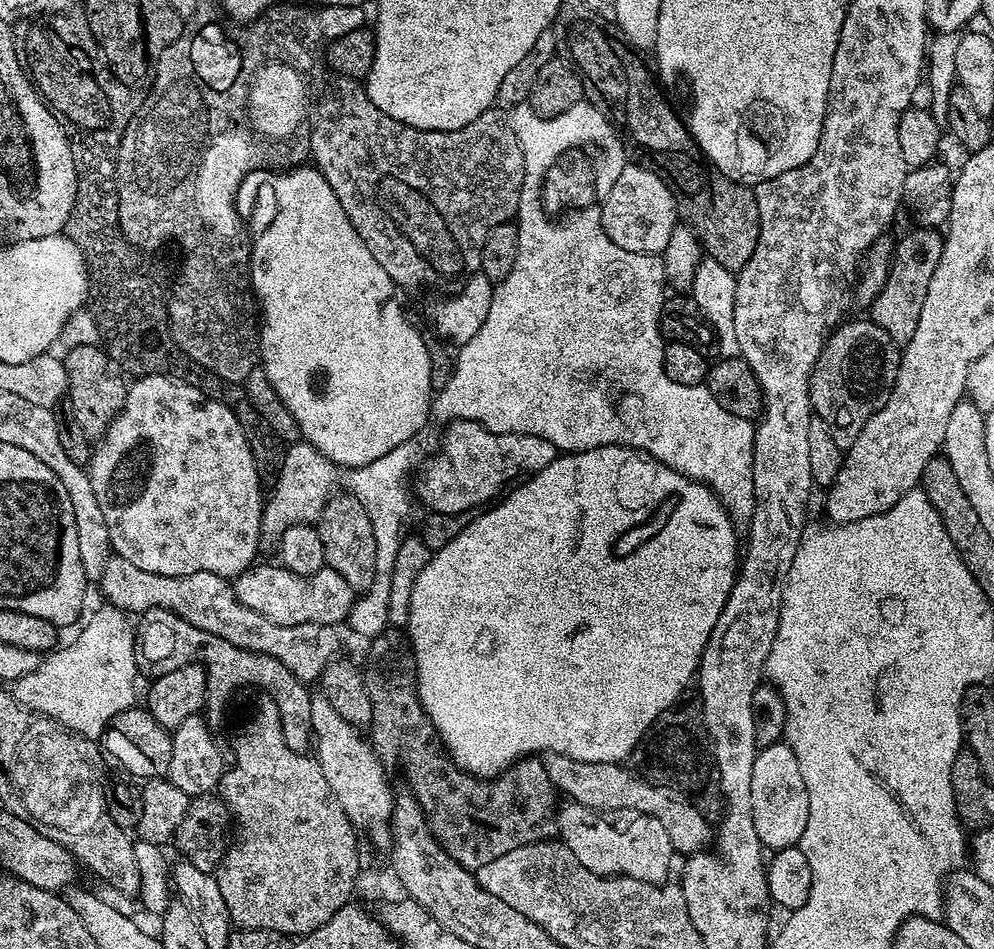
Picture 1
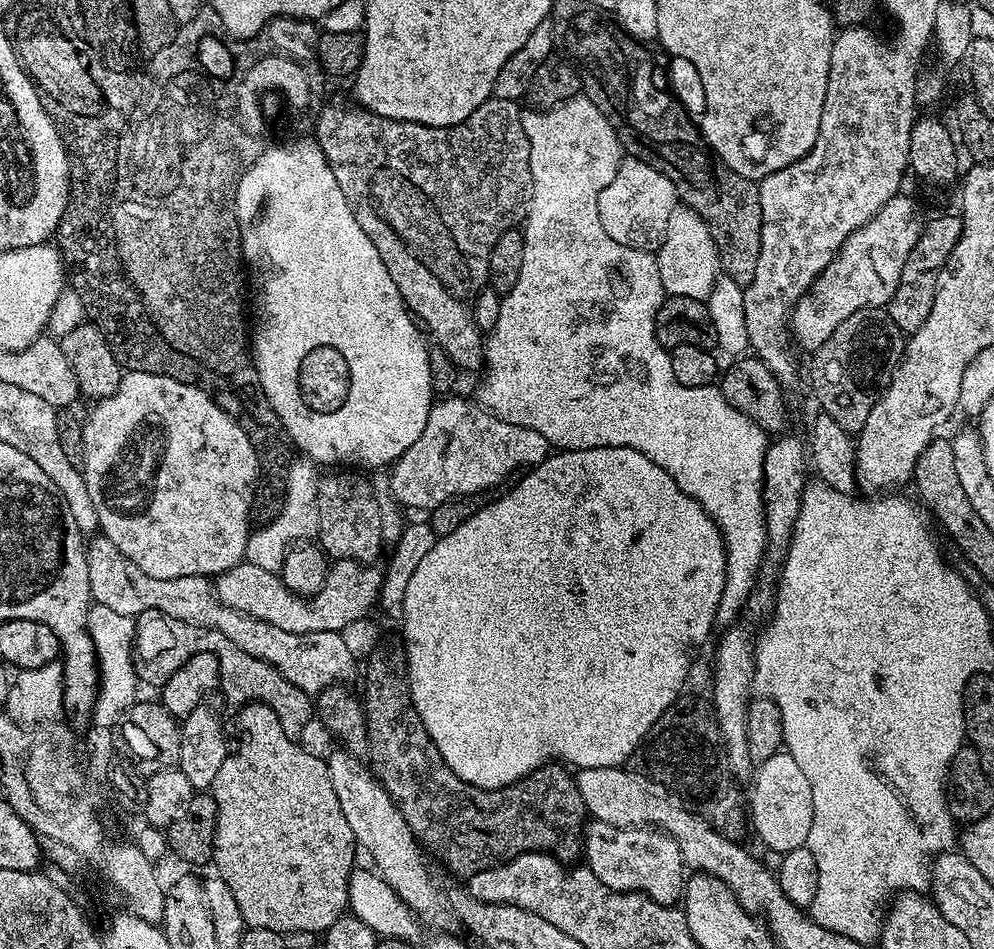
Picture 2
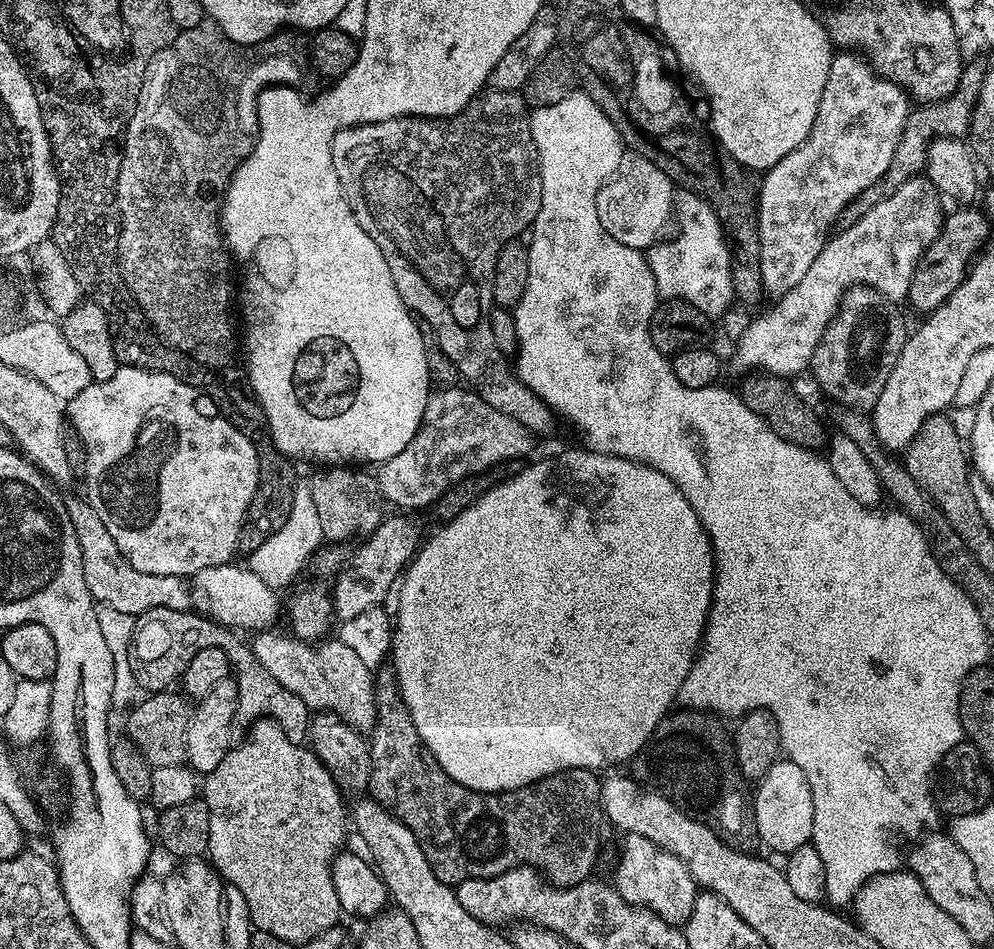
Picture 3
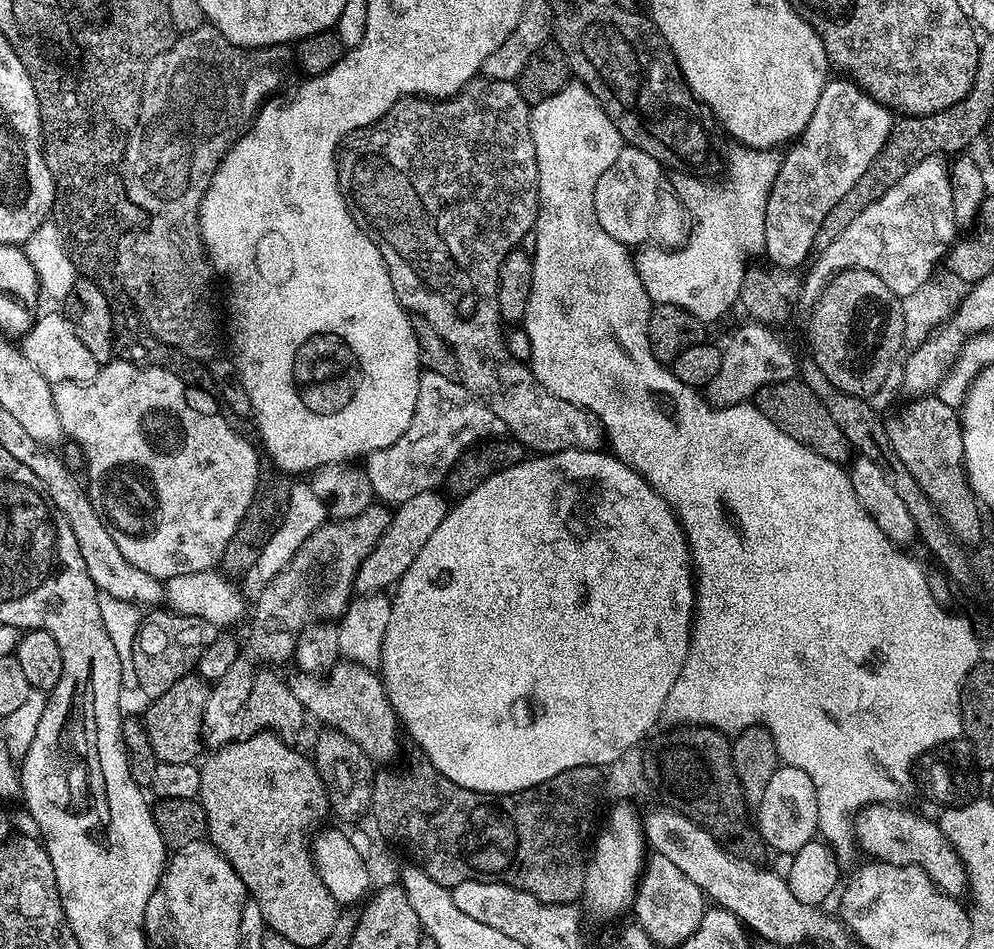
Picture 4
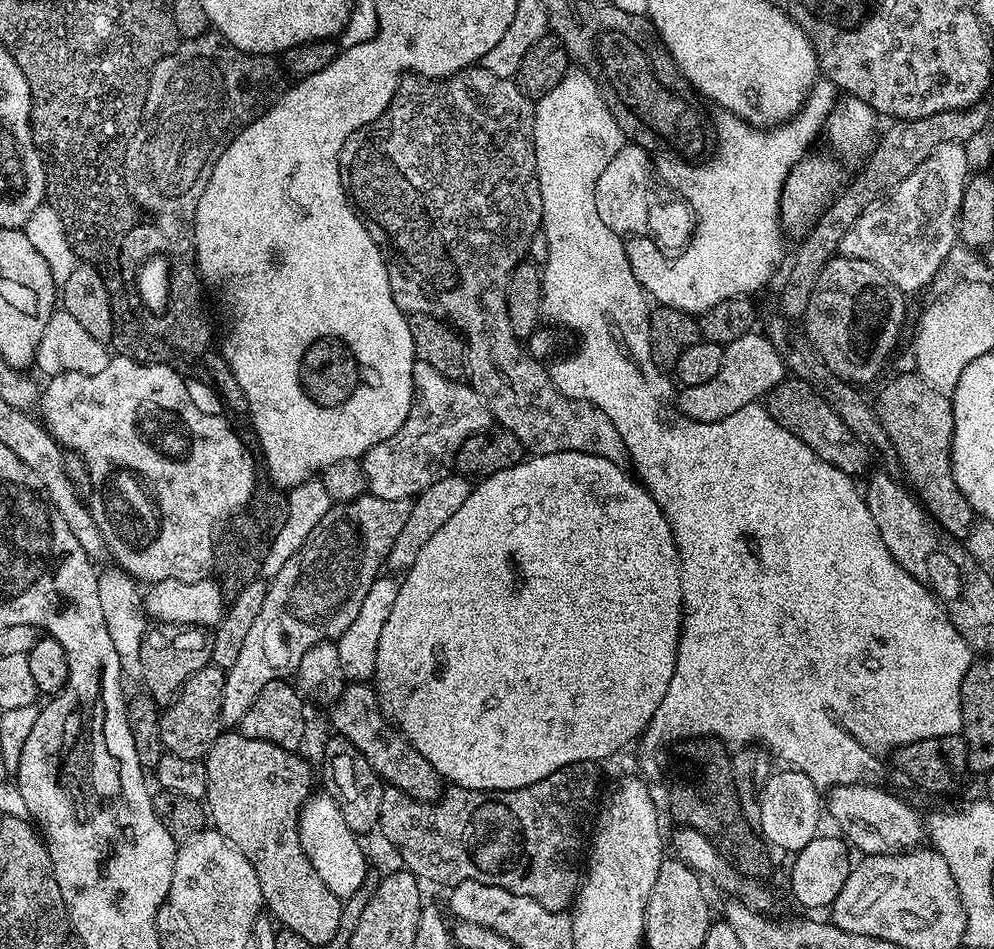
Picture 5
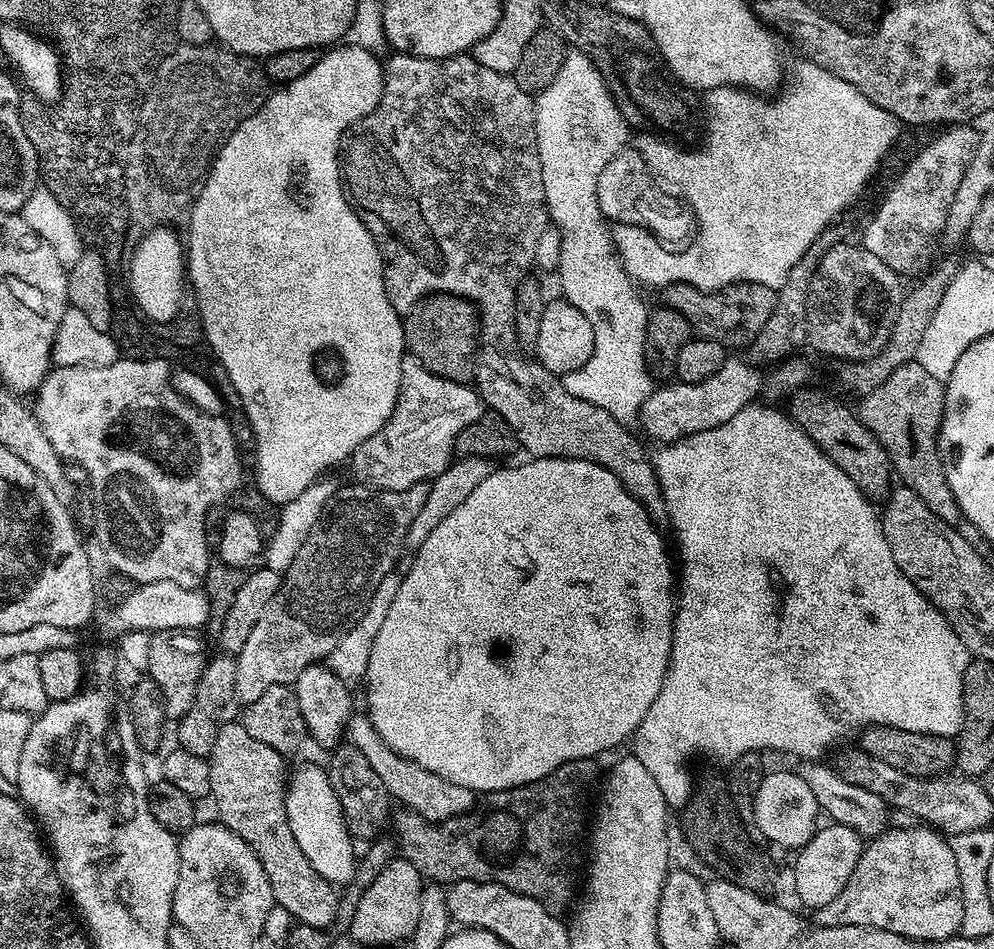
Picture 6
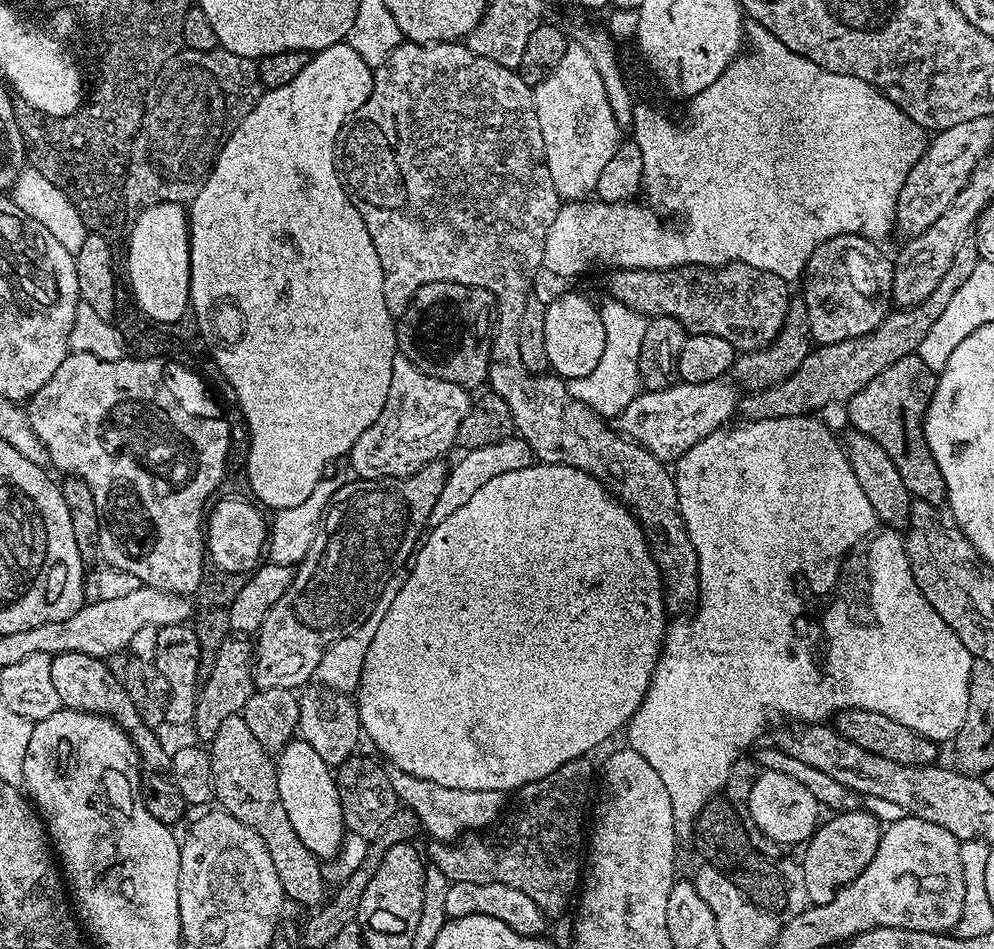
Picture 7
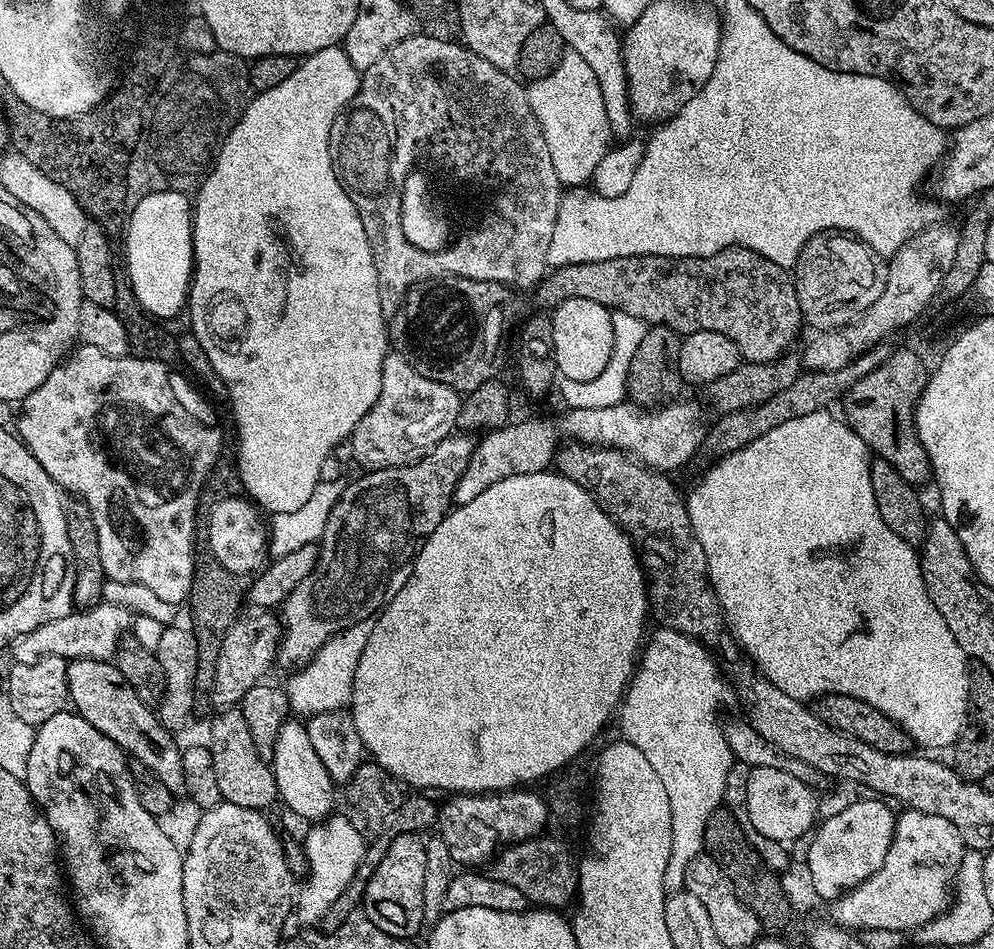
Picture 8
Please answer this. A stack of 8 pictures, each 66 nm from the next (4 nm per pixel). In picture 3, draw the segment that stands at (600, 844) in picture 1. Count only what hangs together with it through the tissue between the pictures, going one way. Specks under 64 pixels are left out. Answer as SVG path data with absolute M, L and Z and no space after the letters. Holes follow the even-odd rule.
M633 832L623 837L620 861L616 864L614 887L618 895L631 904L639 904L658 914L667 924L682 926L690 918L696 901L698 885L690 870L674 854L662 850L650 838L642 838Z

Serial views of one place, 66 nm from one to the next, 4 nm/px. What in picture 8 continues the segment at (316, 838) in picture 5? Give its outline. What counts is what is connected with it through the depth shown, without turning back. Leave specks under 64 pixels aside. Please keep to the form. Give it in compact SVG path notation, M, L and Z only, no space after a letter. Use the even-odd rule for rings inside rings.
M290 718L284 723L282 730L278 730L278 738L274 742L274 754L270 763L276 779L279 799L282 804L284 800L285 806L294 815L305 816L308 822L319 822L333 811L334 785L330 774L326 774L326 766L322 766L314 745L310 743L307 723L296 718Z

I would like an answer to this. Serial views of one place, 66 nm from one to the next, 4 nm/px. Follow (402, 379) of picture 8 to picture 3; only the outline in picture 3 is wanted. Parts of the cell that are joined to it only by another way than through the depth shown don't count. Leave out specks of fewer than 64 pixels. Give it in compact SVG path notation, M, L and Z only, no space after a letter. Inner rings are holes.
M437 387L429 395L426 414L410 446L379 465L380 494L389 505L392 503L396 507L393 509L408 510L404 508L435 505L436 499L459 480L479 476L495 464L520 460L531 454L534 433L530 429L510 418L510 414L494 410L494 406L487 404L474 390L460 387Z

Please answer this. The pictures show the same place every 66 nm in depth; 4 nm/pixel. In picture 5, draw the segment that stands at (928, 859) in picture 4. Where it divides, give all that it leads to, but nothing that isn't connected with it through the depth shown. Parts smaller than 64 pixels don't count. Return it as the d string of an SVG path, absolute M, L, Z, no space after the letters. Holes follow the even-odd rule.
M861 782L840 786L827 793L826 812L832 815L834 823L840 824L839 835L864 856L893 856L896 852L921 847L926 836L922 816L894 793L870 787L869 783Z

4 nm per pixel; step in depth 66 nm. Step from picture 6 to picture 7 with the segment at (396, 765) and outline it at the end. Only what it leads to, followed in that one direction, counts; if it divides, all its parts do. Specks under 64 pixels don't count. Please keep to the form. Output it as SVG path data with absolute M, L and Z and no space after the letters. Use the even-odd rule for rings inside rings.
M388 768L390 786L394 786L397 801L403 802L411 808L420 819L420 827L427 831L436 842L455 842L463 836L469 835L473 830L484 830L495 825L501 819L500 811L504 808L505 793L494 790L454 790L454 786L438 786L438 782L430 782L422 778L414 778L414 774L406 774L401 768Z

